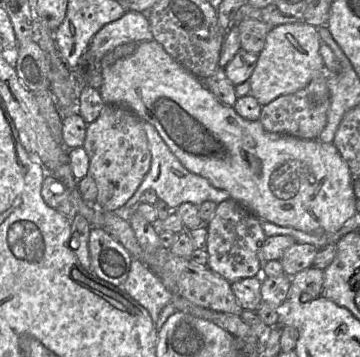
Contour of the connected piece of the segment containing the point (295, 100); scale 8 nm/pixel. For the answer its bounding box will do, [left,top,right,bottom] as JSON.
[260,72,330,140]

